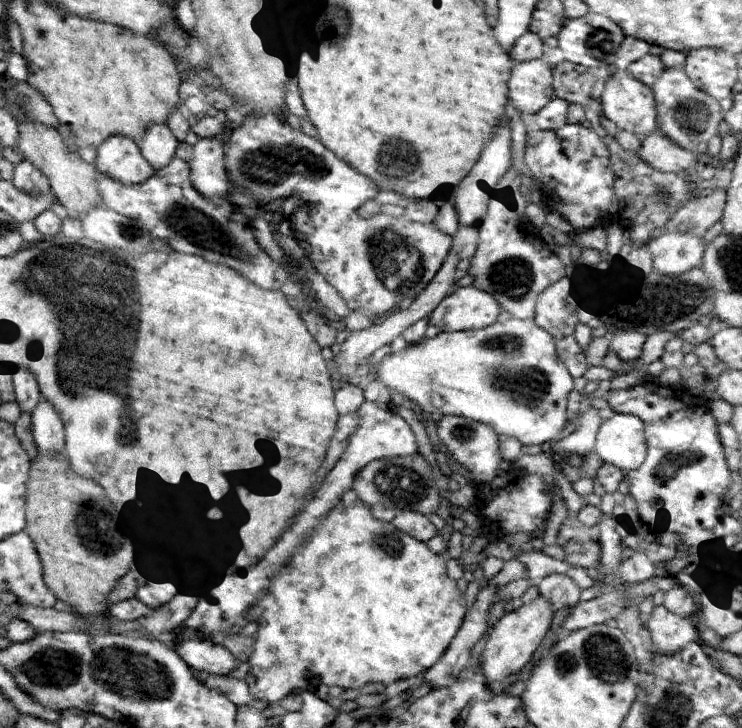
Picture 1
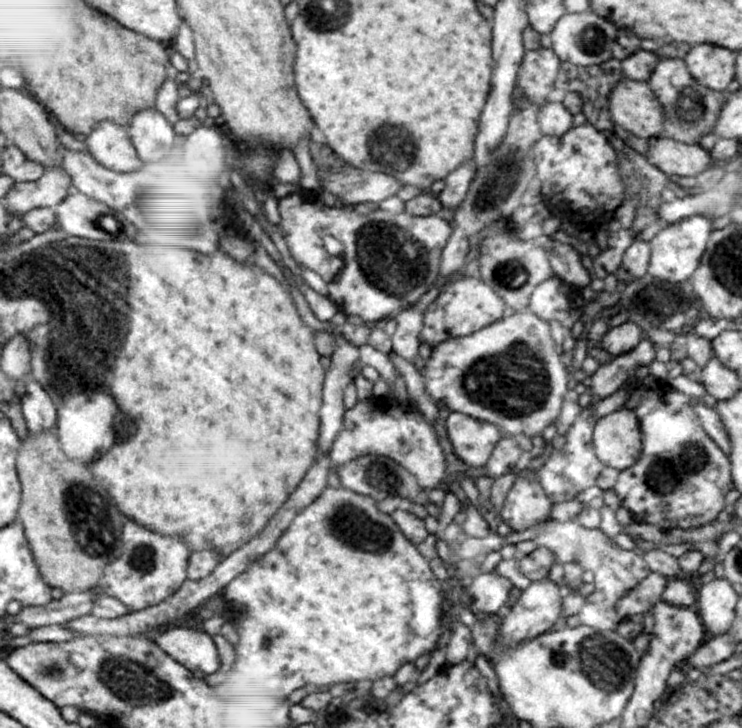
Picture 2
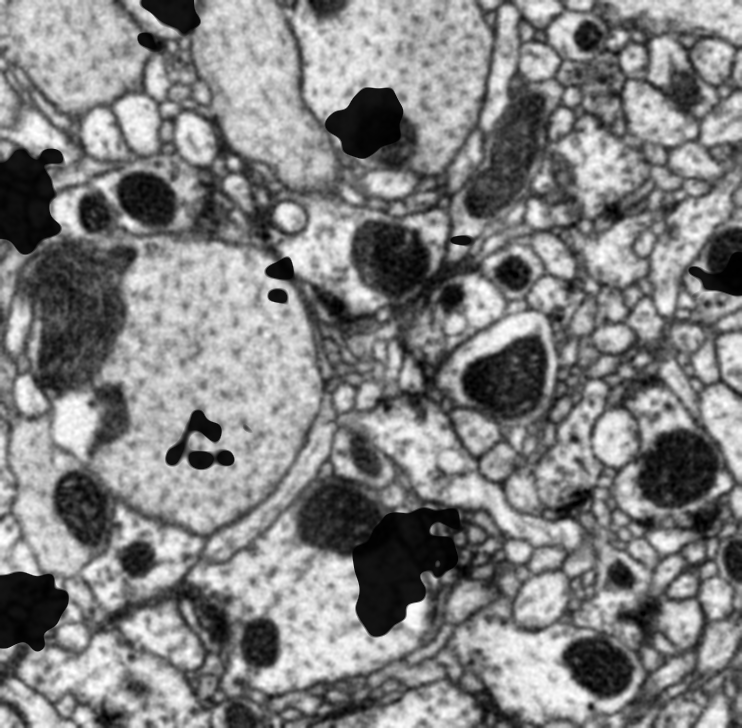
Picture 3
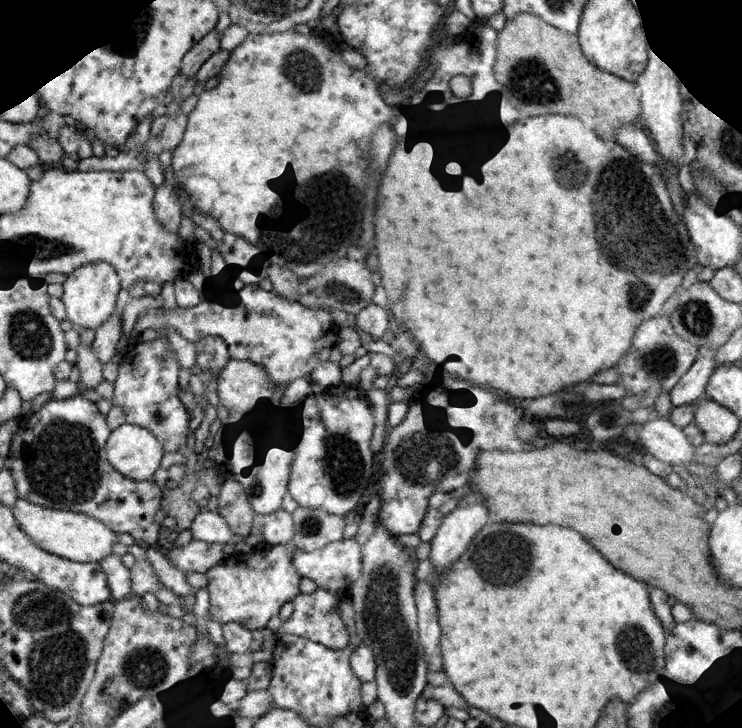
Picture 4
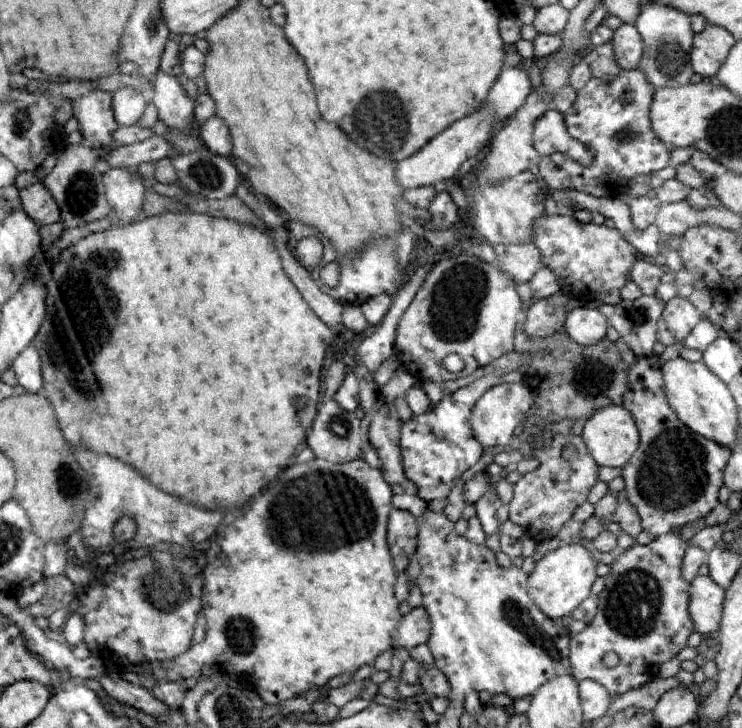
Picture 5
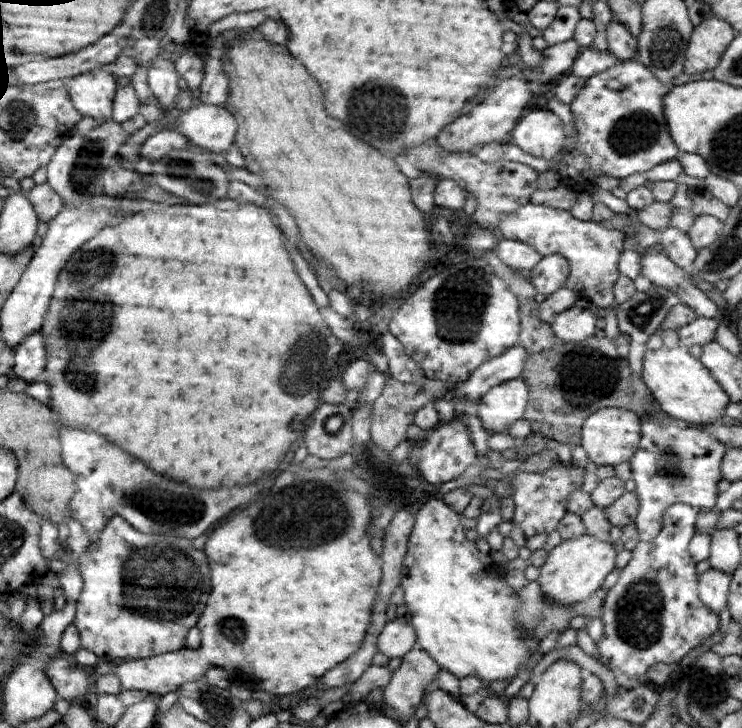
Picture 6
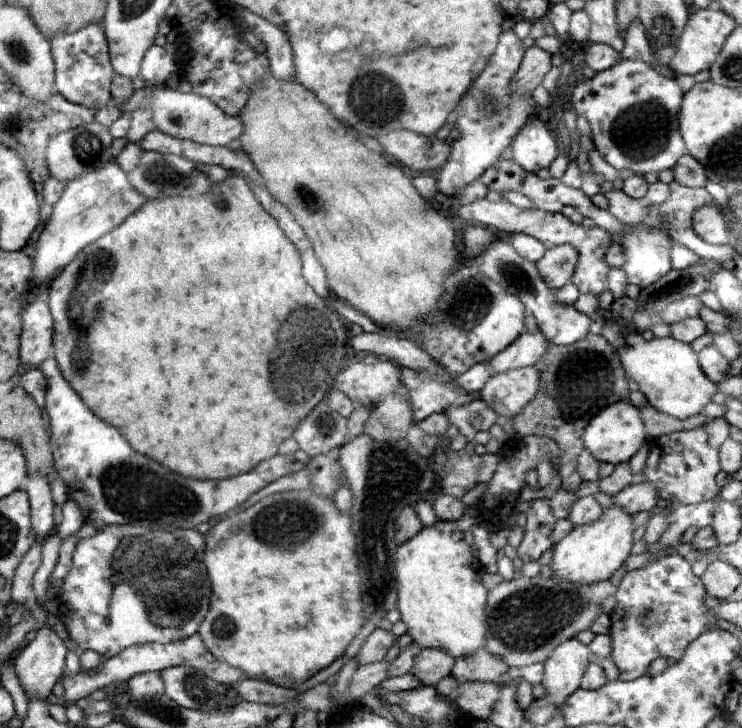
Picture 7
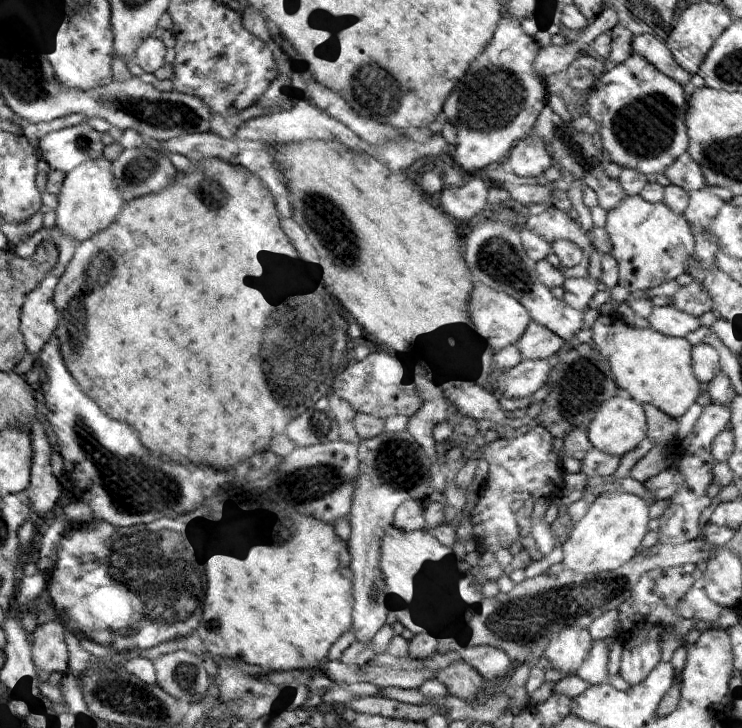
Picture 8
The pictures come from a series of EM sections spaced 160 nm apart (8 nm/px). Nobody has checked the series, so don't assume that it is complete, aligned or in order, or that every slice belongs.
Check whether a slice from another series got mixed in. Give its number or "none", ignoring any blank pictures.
none

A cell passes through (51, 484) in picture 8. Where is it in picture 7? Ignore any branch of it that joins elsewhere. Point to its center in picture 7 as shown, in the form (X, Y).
(43, 505)

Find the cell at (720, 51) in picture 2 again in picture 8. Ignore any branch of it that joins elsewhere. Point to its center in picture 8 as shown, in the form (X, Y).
(696, 29)

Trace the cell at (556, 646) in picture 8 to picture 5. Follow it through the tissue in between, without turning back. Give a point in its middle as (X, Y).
(556, 716)

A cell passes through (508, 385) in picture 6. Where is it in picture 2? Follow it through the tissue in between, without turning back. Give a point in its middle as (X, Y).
(473, 440)

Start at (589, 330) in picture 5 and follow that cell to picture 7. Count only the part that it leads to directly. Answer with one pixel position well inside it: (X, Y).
(562, 324)

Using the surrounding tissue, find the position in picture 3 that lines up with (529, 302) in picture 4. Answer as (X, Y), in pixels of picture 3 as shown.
(208, 318)

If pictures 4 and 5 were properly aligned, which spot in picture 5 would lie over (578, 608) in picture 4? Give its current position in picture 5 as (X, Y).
(353, 45)

